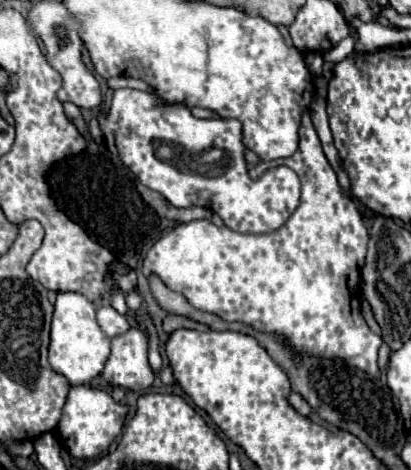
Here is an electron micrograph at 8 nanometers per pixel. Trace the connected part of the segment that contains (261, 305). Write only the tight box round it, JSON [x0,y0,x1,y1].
[143,112,381,376]

